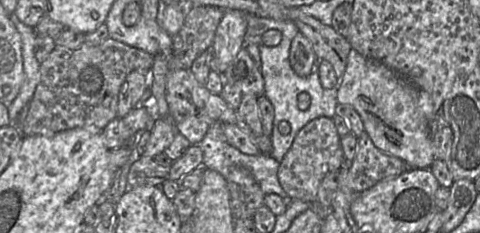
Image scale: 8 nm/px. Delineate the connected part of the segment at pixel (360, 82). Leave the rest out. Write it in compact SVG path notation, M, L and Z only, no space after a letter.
M351 48L345 73L338 79L337 101L340 105L352 106L358 112L365 132L378 150L399 158L408 169L429 169L436 160L430 137L433 118L431 96L384 64L364 57Z

